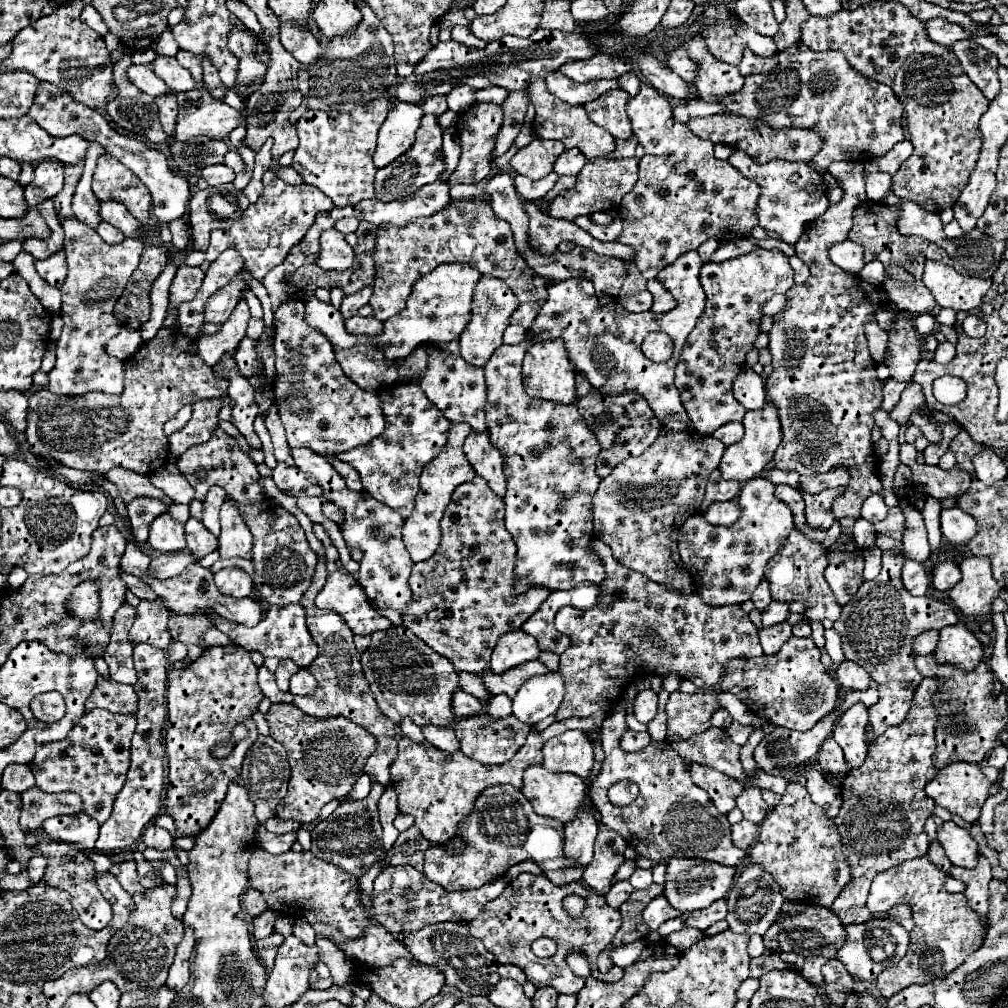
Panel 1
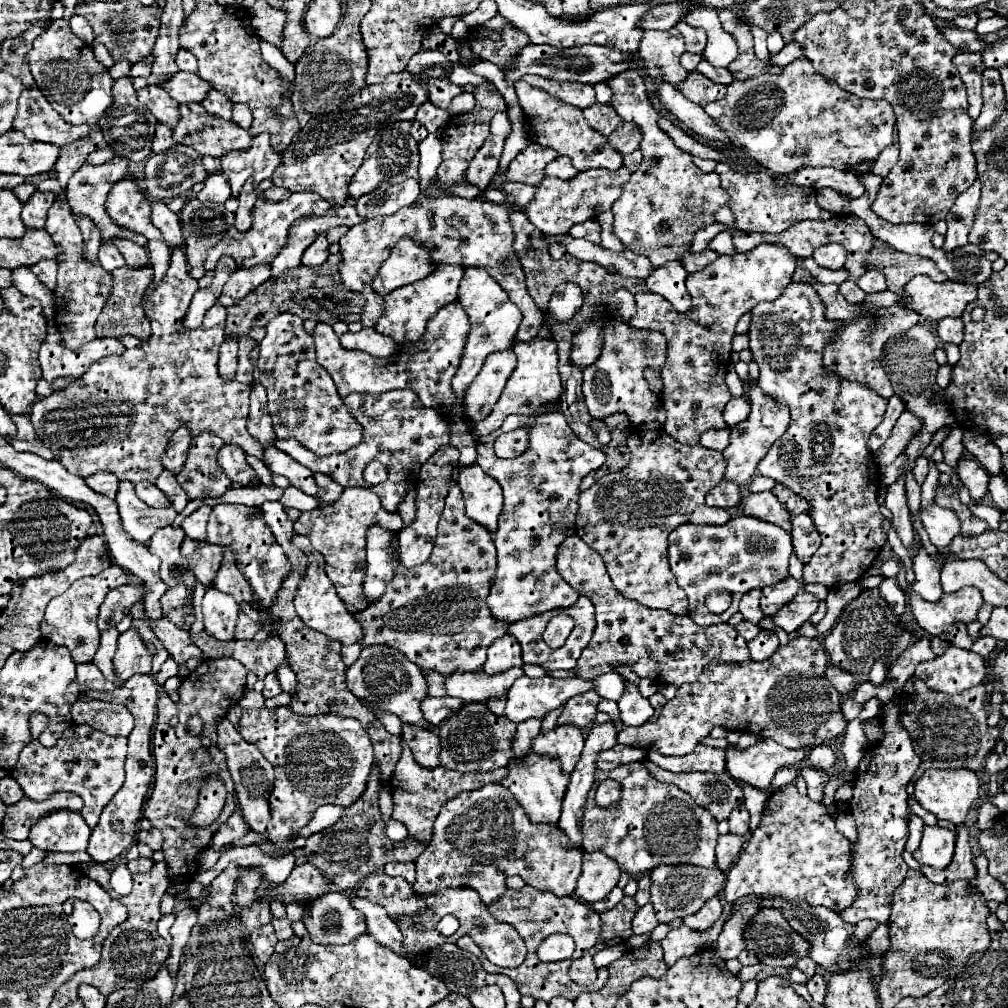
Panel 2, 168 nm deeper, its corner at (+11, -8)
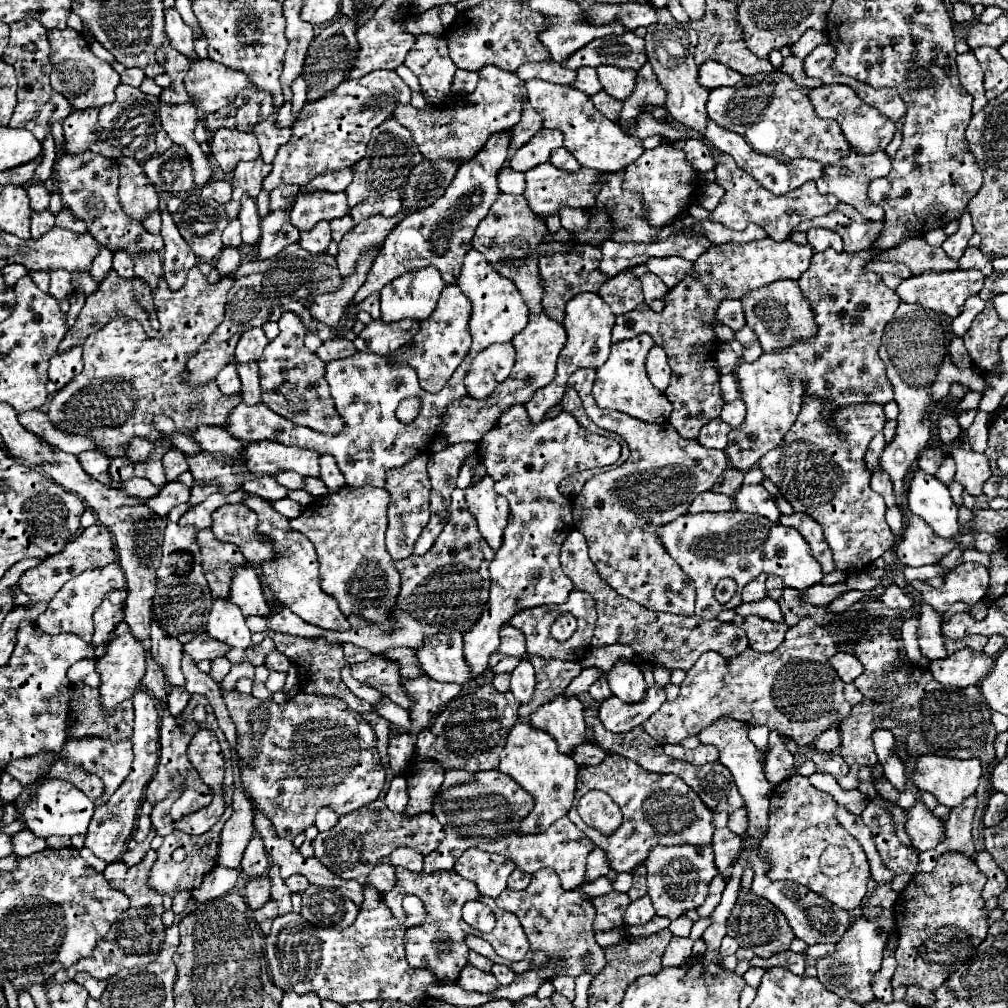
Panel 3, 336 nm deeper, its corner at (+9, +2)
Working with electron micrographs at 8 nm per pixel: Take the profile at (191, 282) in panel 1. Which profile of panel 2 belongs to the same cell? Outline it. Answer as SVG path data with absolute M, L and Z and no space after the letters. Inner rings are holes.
M178 248L172 252L172 264L168 272L160 280L160 284L156 284L154 292L148 294L142 302L146 314L152 314L152 338L148 342L136 340L134 336L120 338L126 348L122 354L104 356L104 360L92 364L88 372L84 372L84 376L72 382L64 392L56 392L32 404L30 420L36 426L36 432L40 434L40 438L44 438L44 444L48 444L48 448L70 474L86 478L98 470L108 470L120 480L130 480L132 484L138 484L142 480L156 484L158 476L162 474L160 456L170 442L170 434L180 426L186 426L192 436L198 436L200 432L214 432L224 440L224 444L238 444L246 454L262 458L262 444L254 440L246 430L250 386L240 382L226 382L218 376L216 370L218 348L224 342L226 308L216 302L206 312L202 326L196 330L188 330L182 324L196 290L198 282L188 276L184 250Z

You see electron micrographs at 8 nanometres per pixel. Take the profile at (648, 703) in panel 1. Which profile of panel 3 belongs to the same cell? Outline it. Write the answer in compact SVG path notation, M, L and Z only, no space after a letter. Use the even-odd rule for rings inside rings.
M618 660L608 672L608 684L614 696L628 704L642 702L646 698L646 682L636 664L628 660Z

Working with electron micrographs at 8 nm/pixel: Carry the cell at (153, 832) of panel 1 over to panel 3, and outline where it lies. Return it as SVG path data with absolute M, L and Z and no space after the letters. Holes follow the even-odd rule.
M184 786L175 790L165 800L159 802L154 808L150 816L151 824L156 830L158 836L165 837L174 830L174 823L170 819L170 808L174 801L176 801L180 794L184 791Z

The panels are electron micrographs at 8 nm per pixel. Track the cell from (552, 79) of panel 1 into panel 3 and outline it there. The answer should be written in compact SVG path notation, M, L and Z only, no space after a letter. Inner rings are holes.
M552 60L539 63L524 63L516 76L520 80L530 80L530 78L540 78L546 82L556 82L556 84L574 84L576 82L576 72L562 68L560 64L554 64Z

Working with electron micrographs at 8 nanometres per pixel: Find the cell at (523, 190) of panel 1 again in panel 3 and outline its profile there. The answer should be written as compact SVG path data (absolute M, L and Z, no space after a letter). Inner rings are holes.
M502 168L498 172L498 188L508 194L522 194L526 190L524 172L516 172L512 168Z

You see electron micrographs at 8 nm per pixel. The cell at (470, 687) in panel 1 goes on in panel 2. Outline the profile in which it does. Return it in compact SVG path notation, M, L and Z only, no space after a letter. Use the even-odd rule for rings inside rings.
M428 672L428 696L446 696L446 690L444 690L444 680L446 676L442 674L436 674L436 672Z

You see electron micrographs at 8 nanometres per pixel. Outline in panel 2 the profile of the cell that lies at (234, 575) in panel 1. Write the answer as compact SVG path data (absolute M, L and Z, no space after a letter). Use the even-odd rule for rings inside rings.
M208 588L202 600L202 614L204 614L204 632L212 638L230 642L234 640L234 626L238 620L240 608L236 606L234 598L216 590Z

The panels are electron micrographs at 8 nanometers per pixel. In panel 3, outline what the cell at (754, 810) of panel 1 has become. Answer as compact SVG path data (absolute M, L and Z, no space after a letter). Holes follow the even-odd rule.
M738 808L730 814L730 820L728 820L728 828L738 834L738 836L744 836L746 834L746 828L748 828L748 814L746 814L746 808Z

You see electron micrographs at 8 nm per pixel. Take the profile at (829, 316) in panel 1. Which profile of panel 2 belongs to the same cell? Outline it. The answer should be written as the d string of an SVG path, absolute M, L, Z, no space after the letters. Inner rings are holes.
M788 284L782 296L774 302L764 302L752 308L752 322L748 330L750 350L760 366L760 388L790 408L792 420L788 430L772 444L770 452L760 460L758 472L776 480L794 494L810 502L810 518L822 536L822 544L812 560L804 566L804 580L824 586L838 586L856 582L874 564L882 546L886 544L886 532L882 528L882 514L878 510L876 494L882 486L878 464L868 450L868 438L872 430L882 422L886 412L886 400L872 392L866 384L854 384L836 374L824 374L822 352L834 338L840 322L824 318L824 302L810 284Z

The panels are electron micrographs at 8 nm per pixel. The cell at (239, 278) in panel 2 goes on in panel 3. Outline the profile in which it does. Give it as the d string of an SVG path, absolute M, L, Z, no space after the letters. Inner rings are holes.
M286 210L270 212L262 220L262 236L258 242L258 256L256 260L268 260L274 258L278 252L282 252L288 244L298 242L300 234L290 226L290 218Z

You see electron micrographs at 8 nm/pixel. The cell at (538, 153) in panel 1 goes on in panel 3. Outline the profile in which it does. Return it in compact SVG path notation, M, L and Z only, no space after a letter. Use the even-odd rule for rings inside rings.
M542 128L526 146L516 150L510 158L510 168L518 172L526 172L546 160L550 160L550 152L562 146L562 132L560 130L546 130Z

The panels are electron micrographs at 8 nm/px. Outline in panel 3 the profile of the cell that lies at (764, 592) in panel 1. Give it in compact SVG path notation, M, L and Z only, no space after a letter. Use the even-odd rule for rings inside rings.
M760 574L758 578L754 578L754 580L742 590L742 600L744 600L744 602L758 602L758 600L764 600L764 598L766 598L764 582L766 582L766 576L764 576L764 574Z

